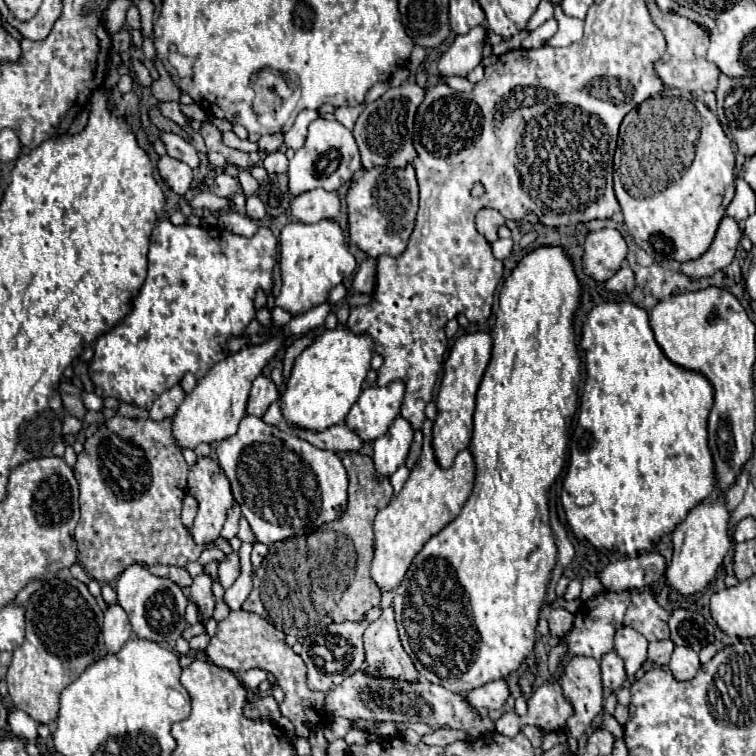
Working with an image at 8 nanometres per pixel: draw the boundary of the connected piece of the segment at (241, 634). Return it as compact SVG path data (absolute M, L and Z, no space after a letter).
M231 611L229 617L219 621L217 635L209 641L205 653L217 667L239 669L239 671L263 669L269 671L273 677L277 677L277 683L285 693L285 699L279 705L279 709L281 715L295 725L297 737L309 739L311 731L323 723L319 707L325 707L325 693L317 693L307 687L307 677L305 677L307 667L303 665L303 659L295 655L293 649L285 643L285 633L275 629L267 619L259 617L257 613Z

